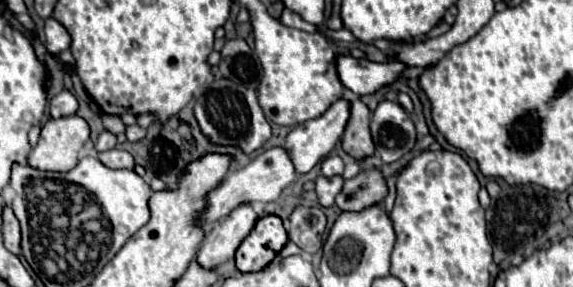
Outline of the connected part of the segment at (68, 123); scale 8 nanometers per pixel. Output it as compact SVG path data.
M78 117L50 119L40 133L38 145L32 149L28 163L44 171L70 171L78 163L82 145L90 139L88 123Z

